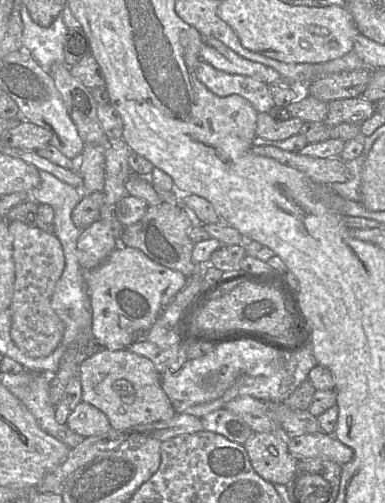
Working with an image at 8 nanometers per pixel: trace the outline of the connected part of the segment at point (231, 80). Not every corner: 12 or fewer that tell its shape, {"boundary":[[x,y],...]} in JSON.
{"boundary":[[203,60],[196,76],[215,95],[240,95],[258,113],[275,106],[272,86],[217,70]]}

